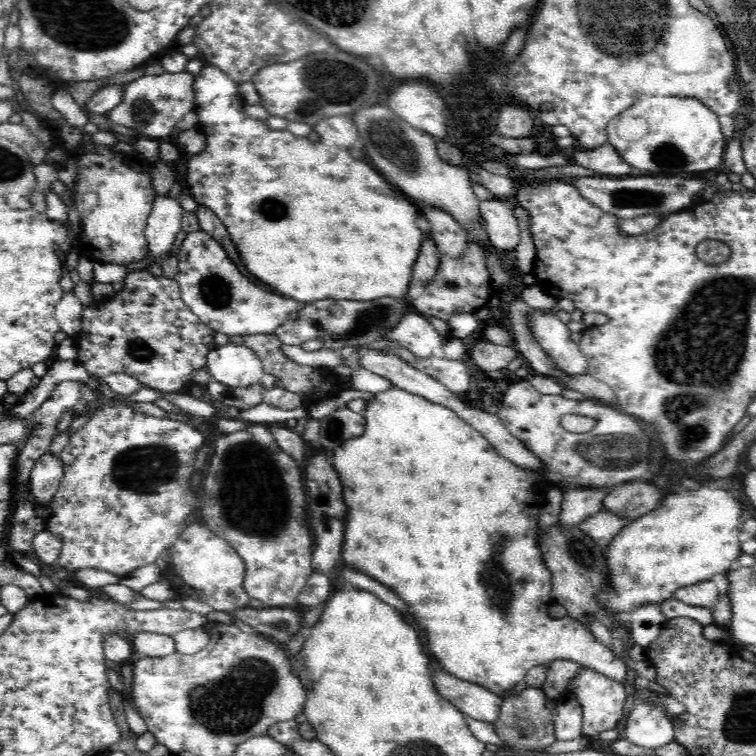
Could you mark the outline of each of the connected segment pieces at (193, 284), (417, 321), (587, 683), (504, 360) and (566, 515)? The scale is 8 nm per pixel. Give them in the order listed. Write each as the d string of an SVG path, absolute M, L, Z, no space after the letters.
M202 230L188 232L178 255L178 274L181 299L200 321L212 330L229 335L272 334L290 314L300 313L302 303L286 296L272 294L244 276L228 257L224 247Z
M407 312L398 326L384 333L384 340L392 341L402 349L410 350L414 357L430 358L436 348L442 348L446 338L433 328L428 317Z
M583 666L580 668L580 674L574 680L570 680L567 695L578 699L578 703L582 707L582 735L591 739L598 738L598 734L604 730L621 728L631 702L631 698L626 694L626 688L622 683L589 668L583 668Z
M478 342L472 346L466 360L471 365L478 365L487 375L495 376L497 372L506 368L514 358L520 356L518 350L508 346L499 346L492 342Z
M575 487L563 489L563 501L558 523L562 527L571 527L580 524L589 516L600 512L603 500L608 494L608 488Z

